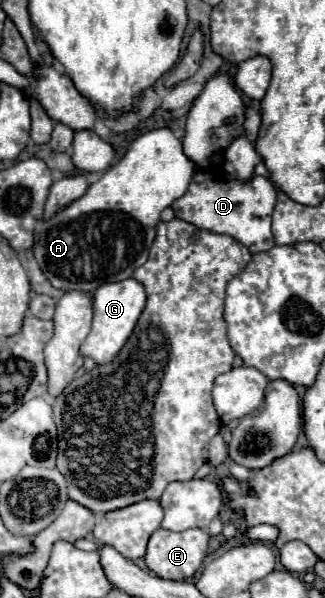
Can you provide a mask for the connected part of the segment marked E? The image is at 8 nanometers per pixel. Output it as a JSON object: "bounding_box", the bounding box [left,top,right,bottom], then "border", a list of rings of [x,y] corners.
{"bounding_box":[144,530,208,580],"border":[[[156,530],[150,540],[144,554],[146,566],[160,578],[166,580],[188,580],[196,574],[196,570],[202,566],[202,558],[208,552],[208,534],[202,530],[182,530],[182,532],[170,532],[170,530]]]}

